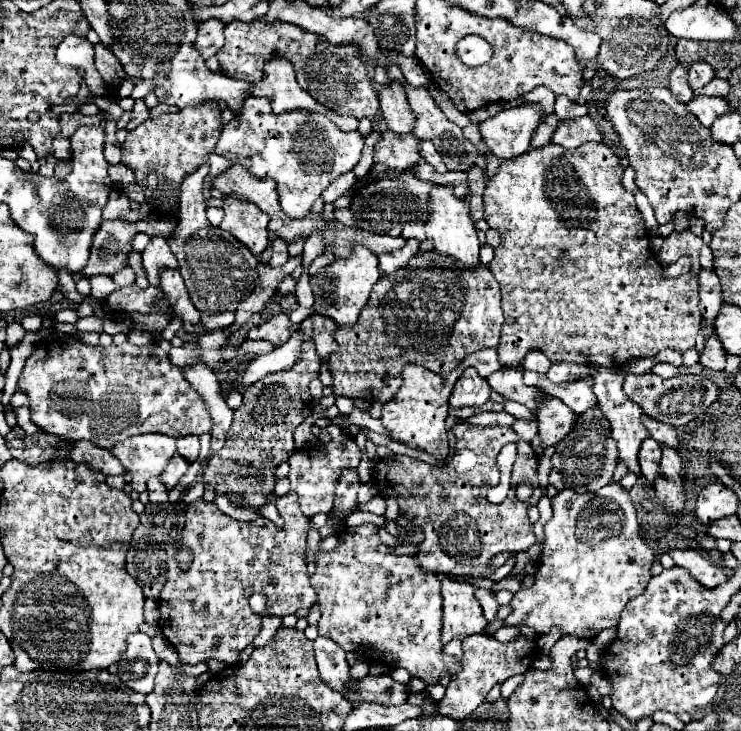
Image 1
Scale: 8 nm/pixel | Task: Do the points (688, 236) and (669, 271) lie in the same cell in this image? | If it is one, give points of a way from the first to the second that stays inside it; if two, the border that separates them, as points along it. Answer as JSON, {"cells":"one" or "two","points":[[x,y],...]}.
{"cells":"two","points":[[662,266],[664,266],[665,264],[672,264],[673,262],[679,261],[679,258],[686,256],[691,259],[690,272]]}

